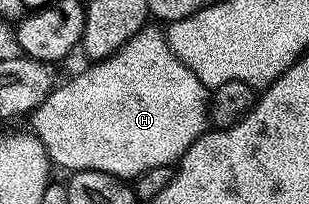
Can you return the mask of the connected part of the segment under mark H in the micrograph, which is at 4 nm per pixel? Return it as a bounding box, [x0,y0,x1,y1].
[31,27,209,179]

